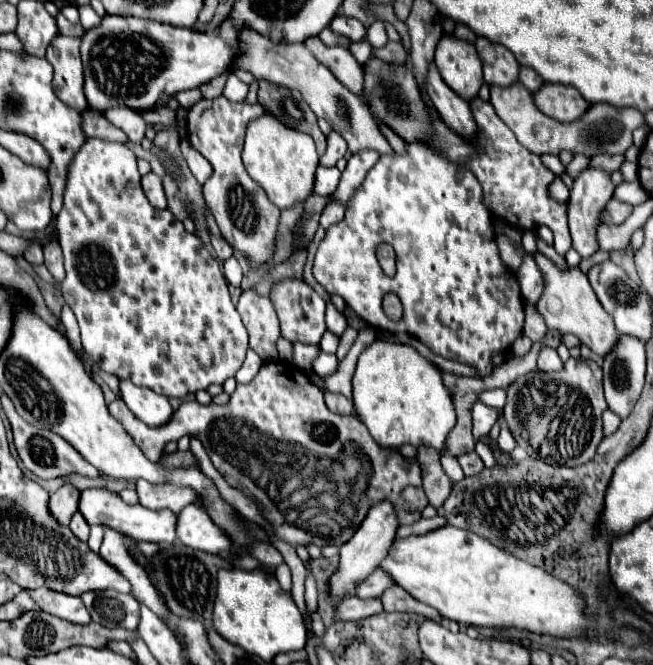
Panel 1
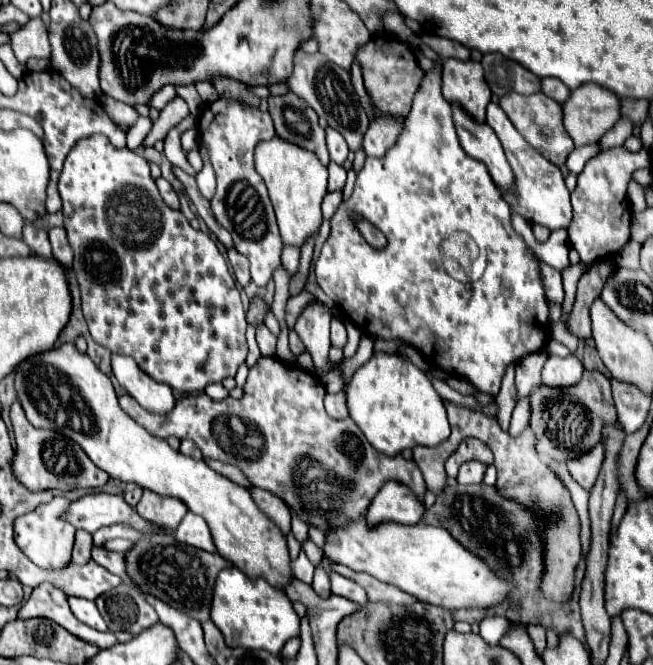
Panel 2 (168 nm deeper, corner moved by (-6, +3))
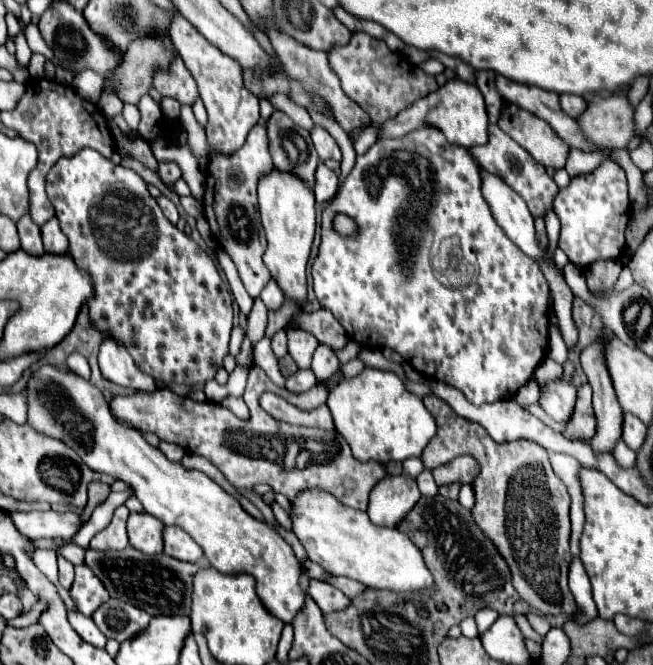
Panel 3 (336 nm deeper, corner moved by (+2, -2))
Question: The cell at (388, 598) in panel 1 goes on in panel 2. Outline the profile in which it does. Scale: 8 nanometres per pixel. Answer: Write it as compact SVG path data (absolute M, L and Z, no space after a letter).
M332 563L330 565L332 571L340 573L342 577L348 577L352 581L356 581L360 587L366 589L366 595L368 595L368 601L386 601L386 603L398 603L398 605L410 605L414 603L416 599L412 599L408 593L402 593L400 589L392 587L392 585L386 585L366 573L356 573L344 565L338 565L338 563Z

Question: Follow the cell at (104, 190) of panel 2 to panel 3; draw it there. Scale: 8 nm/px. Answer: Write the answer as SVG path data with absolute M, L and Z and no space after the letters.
M84 148L74 156L60 158L52 166L46 192L62 232L70 240L68 254L92 278L94 296L88 298L90 324L100 334L126 346L136 366L162 386L196 386L212 380L230 352L230 332L234 326L232 296L214 260L162 214L146 182L132 168L114 164L96 150Z

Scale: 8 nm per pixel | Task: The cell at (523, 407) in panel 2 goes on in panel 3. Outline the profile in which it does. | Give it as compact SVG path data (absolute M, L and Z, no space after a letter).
M536 382L524 384L524 386L516 392L516 396L514 396L512 400L514 400L518 406L522 406L522 408L534 404L534 402L538 400L538 384L536 384Z

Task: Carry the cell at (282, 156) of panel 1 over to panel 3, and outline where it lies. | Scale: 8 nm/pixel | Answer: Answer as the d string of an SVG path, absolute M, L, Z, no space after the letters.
M272 168L258 182L258 208L262 216L262 226L266 232L268 248L264 254L264 264L268 266L272 278L278 282L286 298L304 304L306 300L306 264L316 232L316 198L312 188L296 174L280 172Z

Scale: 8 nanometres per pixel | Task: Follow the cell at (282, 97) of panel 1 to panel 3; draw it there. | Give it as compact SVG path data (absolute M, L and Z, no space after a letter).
M274 110L274 114L266 122L266 128L274 166L282 172L298 174L300 178L304 178L304 182L312 186L318 166L318 154L312 146L310 132L294 124L280 110Z

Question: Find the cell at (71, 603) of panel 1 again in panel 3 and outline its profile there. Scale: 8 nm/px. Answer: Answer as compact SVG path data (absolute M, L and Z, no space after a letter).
M70 610L68 612L68 622L80 634L80 638L90 642L92 646L96 646L96 648L104 648L106 646L106 636L100 634L100 630L96 628L96 624L92 622L90 616L80 614L78 610Z

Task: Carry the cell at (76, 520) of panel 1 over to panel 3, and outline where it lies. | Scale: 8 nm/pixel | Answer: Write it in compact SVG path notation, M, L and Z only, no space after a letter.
M58 554L58 578L60 578L60 584L66 590L72 586L72 580L74 580L74 564L68 562L62 554Z

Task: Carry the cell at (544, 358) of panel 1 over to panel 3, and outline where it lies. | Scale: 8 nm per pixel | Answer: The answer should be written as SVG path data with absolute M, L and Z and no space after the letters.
M564 378L540 386L540 400L538 400L540 408L560 424L566 422L568 414L572 414L574 402L576 402L576 386L566 382Z

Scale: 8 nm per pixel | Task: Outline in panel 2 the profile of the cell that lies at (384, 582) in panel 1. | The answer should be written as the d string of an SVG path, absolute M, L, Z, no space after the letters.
M330 573L330 591L332 591L332 595L340 595L340 597L346 597L350 601L356 601L358 605L366 603L364 589L338 573Z

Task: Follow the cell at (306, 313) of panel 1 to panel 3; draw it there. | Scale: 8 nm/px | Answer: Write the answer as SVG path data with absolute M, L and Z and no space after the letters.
M286 330L288 332L288 354L294 358L298 368L310 368L314 350L320 342L306 330Z

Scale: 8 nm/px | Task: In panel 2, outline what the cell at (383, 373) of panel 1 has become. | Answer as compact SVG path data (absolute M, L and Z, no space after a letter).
M376 353L366 365L356 369L344 393L346 393L346 405L348 405L348 413L352 421L362 429L368 443L384 455L398 455L404 449L412 449L416 445L432 447L450 437L450 423L448 423L446 409L440 395L434 391L426 373L418 369L416 365L412 365L408 359L400 357L398 353L392 353L392 355Z

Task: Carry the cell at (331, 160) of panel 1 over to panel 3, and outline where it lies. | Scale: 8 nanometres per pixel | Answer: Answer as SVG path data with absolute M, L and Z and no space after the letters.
M316 126L310 134L312 134L312 144L314 144L314 148L316 148L316 152L318 152L322 162L326 162L326 160L340 160L342 158L336 140L322 126Z

